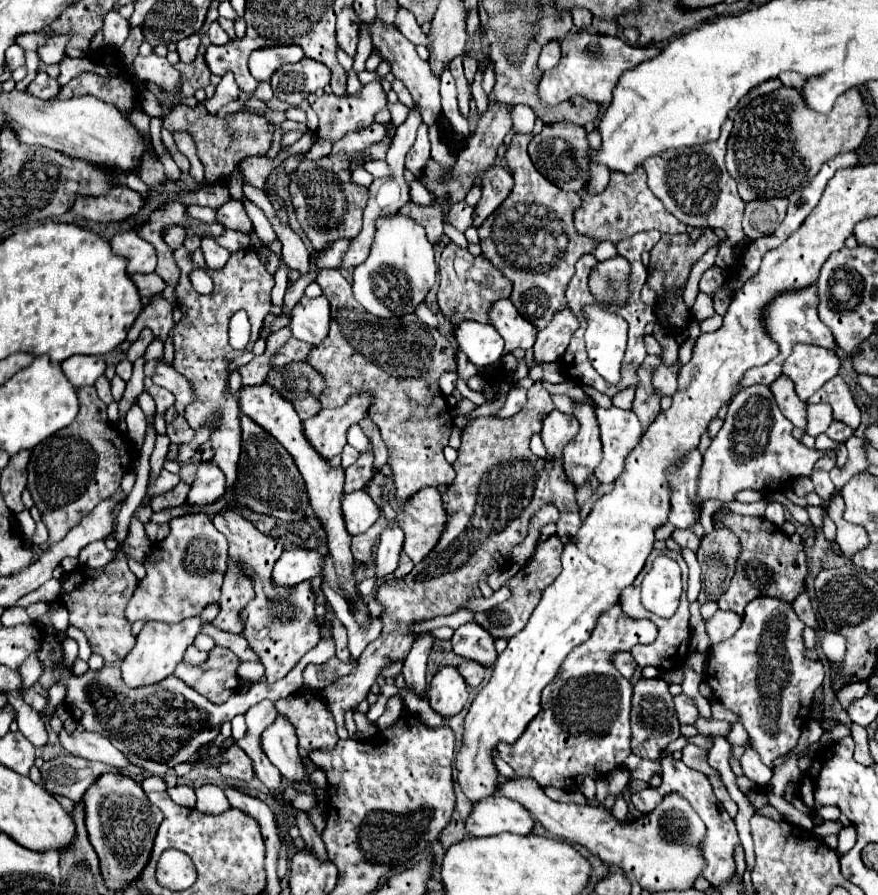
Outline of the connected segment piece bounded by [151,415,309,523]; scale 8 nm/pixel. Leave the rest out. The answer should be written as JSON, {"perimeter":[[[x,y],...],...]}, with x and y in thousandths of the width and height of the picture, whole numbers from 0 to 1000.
{"perimeter":[[[274,464],[274,495],[277,495],[277,504],[272,511],[272,531],[270,537],[254,551],[254,558],[249,558],[249,562],[240,562],[240,566],[213,566],[204,564],[204,566],[188,566],[181,573],[174,573],[172,582],[177,584],[192,584],[199,578],[208,578],[208,575],[218,575],[218,573],[233,573],[238,578],[247,575],[249,571],[256,569],[286,569],[290,573],[300,573],[300,575],[309,575],[322,582],[334,582],[336,578],[347,578],[350,573],[350,546],[345,540],[345,533],[341,531],[338,520],[334,517],[334,511],[325,504],[322,497],[315,495],[313,488],[309,488],[302,479],[297,479],[295,475],[288,473],[288,468],[284,468],[281,464]]]}

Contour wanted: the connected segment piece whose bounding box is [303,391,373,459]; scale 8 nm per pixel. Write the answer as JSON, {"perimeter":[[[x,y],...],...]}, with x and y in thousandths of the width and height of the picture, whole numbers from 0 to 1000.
{"perimeter":[[[418,437],[404,439],[395,446],[391,455],[366,457],[363,464],[345,473],[347,486],[363,508],[377,513],[391,504],[395,495],[395,479],[409,473],[418,464],[423,455],[423,446],[425,441]]]}

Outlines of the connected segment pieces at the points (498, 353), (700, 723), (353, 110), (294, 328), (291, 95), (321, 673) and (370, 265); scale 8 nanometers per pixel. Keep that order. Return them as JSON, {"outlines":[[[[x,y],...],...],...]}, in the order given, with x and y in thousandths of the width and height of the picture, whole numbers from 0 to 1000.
{"outlines":[[[[527,359],[516,368],[514,374],[521,379],[521,385],[534,399],[534,403],[546,412],[568,406],[573,399],[573,377],[562,363]]],[[[801,801],[794,803],[792,812],[794,812],[796,819],[801,819],[801,821],[823,821],[823,823],[828,823],[830,817],[833,817],[833,808],[828,808],[828,806],[814,806],[814,803],[803,806]]],[[[420,93],[416,95],[409,104],[404,106],[391,106],[391,108],[384,108],[384,106],[366,106],[361,108],[361,113],[354,117],[359,122],[359,126],[363,128],[363,144],[361,144],[361,153],[363,155],[375,155],[375,158],[384,158],[388,155],[395,146],[407,146],[407,144],[413,144],[418,140],[425,137],[425,131],[432,122],[436,122],[441,117],[441,108],[434,99],[432,93]]],[[[366,330],[361,334],[343,332],[343,336],[331,347],[331,372],[334,377],[363,385],[375,372],[375,339]]],[[[345,64],[341,70],[318,75],[318,79],[313,79],[309,86],[313,106],[334,120],[347,113],[352,104],[359,104],[361,99],[375,95],[375,91],[377,79],[368,70],[352,64]]],[[[379,734],[370,743],[351,743],[345,751],[346,765],[352,770],[366,772],[372,765],[382,763],[386,756],[400,752],[402,745],[404,745],[404,736],[397,739],[397,741],[391,741],[384,734]]],[[[457,238],[432,242],[423,283],[416,294],[402,303],[404,334],[427,354],[457,354],[470,350],[495,318],[498,298],[493,292],[493,274],[484,265],[484,256],[468,242]]]]}

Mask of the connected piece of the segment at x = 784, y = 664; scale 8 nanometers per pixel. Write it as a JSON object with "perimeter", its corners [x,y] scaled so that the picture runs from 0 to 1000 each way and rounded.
{"perimeter":[[[864,667],[849,678],[842,705],[833,714],[810,721],[805,732],[801,759],[810,765],[817,783],[844,801],[858,837],[876,859],[883,857],[883,848],[905,837],[926,774],[942,754],[937,741],[926,741],[915,732],[915,701],[899,674]]]}

